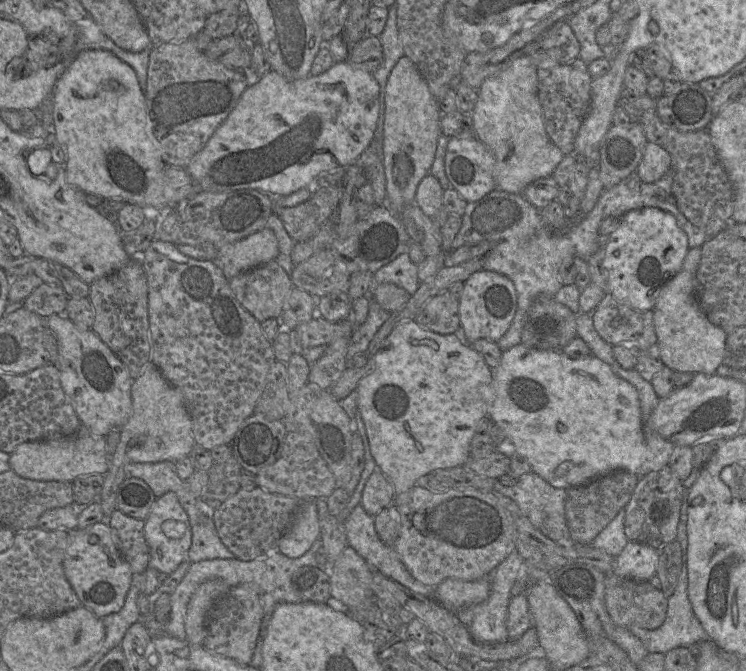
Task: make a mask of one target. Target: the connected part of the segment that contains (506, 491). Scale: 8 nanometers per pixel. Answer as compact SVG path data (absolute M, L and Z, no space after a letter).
M534 472L524 474L510 487L503 486L498 479L494 482L494 491L513 500L531 523L546 537L563 547L576 544L569 532L565 515L566 489L555 488Z

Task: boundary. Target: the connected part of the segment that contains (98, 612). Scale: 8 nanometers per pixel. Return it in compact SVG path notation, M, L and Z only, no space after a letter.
M106 522L69 530L63 566L65 576L81 606L89 609L96 617L102 619L122 608L133 572L117 545L114 532Z

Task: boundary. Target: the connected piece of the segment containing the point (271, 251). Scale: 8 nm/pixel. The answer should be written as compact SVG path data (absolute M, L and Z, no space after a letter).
M265 227L250 236L218 250L214 263L229 280L251 268L275 260L278 241L274 232Z

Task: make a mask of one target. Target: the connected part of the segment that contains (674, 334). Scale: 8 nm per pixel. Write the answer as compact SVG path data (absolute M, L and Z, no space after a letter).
M701 247L689 248L681 269L664 285L653 308L653 326L660 359L673 371L715 374L724 358L727 334L714 325L700 308L695 292L695 276Z

